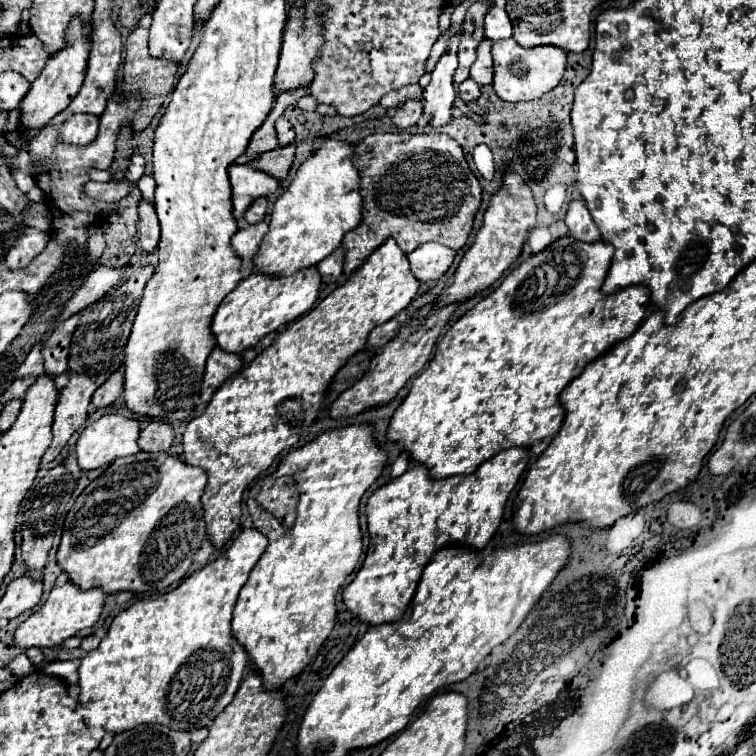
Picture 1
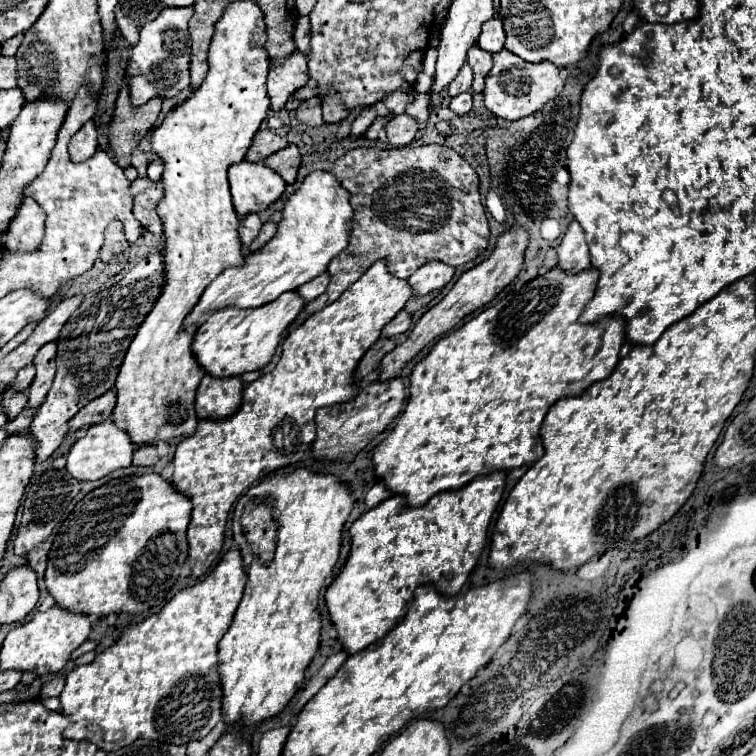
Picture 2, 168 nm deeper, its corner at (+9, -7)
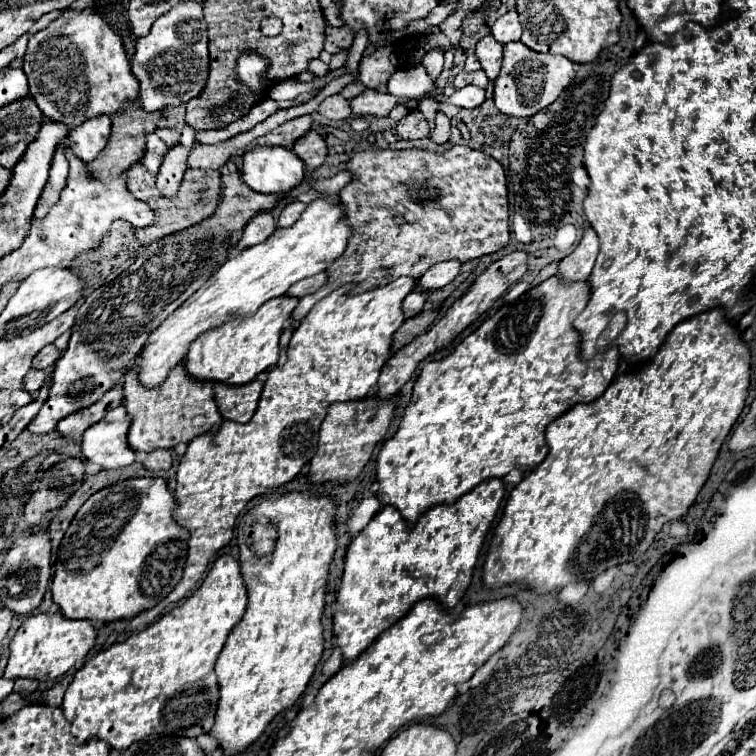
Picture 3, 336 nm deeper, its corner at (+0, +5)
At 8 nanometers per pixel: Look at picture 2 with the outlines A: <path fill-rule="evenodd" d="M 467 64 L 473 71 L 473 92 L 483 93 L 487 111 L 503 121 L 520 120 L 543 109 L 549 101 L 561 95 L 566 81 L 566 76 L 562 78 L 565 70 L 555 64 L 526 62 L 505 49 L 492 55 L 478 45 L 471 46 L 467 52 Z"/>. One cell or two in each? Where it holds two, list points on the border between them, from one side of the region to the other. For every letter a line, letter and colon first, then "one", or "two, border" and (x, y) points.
A: two, border (493, 55), (492, 66), (484, 79), (483, 92)

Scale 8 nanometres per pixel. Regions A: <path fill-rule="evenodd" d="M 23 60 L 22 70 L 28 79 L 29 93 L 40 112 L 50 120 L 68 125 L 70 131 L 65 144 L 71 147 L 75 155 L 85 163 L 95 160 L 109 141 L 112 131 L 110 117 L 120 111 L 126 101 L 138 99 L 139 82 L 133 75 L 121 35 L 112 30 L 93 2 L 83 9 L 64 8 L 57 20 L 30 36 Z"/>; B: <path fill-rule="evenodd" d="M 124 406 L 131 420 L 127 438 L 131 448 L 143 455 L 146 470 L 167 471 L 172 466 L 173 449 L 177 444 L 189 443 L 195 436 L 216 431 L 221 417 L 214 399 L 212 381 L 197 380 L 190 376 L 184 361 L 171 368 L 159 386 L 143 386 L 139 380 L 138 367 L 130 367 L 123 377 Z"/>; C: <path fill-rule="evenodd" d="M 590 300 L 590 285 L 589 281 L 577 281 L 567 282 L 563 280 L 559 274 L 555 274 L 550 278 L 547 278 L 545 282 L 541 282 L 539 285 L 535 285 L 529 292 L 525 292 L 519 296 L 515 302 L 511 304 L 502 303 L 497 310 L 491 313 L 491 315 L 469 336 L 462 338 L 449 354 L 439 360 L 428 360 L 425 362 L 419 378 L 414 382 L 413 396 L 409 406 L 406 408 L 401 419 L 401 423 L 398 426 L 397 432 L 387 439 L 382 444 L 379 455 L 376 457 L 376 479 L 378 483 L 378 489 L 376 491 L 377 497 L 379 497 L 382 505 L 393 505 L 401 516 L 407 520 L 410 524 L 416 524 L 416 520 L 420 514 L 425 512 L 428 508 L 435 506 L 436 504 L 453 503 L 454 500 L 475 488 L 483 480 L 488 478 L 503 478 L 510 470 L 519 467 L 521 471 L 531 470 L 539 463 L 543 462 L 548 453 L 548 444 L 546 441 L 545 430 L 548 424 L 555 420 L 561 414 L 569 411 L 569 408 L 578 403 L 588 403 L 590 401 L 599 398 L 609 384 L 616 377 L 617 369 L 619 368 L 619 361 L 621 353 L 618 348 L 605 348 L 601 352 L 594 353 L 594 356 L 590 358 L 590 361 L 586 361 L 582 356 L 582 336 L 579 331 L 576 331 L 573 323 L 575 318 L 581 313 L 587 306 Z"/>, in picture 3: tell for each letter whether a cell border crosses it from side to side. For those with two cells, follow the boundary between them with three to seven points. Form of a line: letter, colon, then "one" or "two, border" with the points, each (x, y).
A: two, border (110, 116), (104, 113), (95, 115), (70, 129)
B: two, border (172, 449), (156, 447), (142, 454)
C: one

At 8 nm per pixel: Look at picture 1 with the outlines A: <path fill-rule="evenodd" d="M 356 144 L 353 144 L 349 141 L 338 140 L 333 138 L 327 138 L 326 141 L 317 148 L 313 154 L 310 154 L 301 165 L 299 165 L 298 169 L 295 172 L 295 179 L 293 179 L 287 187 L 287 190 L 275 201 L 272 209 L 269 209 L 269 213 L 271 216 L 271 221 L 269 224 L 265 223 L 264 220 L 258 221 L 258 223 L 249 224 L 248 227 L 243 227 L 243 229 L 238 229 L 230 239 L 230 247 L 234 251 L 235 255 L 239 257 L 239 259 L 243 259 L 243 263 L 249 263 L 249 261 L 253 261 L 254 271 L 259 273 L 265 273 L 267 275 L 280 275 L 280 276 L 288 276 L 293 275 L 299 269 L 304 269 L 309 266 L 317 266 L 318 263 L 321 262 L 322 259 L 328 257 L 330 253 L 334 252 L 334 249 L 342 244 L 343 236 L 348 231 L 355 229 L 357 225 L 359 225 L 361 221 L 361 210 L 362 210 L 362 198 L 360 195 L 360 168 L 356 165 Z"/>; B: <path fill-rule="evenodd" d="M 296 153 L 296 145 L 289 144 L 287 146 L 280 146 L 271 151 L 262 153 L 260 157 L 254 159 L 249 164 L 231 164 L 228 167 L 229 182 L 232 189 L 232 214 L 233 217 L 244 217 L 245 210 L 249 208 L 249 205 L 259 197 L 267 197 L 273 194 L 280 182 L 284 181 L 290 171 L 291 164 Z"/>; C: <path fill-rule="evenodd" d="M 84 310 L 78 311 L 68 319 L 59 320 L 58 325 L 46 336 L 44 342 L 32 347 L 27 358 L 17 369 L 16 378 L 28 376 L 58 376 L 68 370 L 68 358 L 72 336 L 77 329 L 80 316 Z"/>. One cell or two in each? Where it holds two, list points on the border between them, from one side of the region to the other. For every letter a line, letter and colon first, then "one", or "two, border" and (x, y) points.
A: two, border (268, 224), (268, 229), (260, 241), (258, 250), (251, 259)
B: two, border (247, 164), (266, 172), (279, 182)
C: two, border (42, 343), (41, 355), (44, 373)

